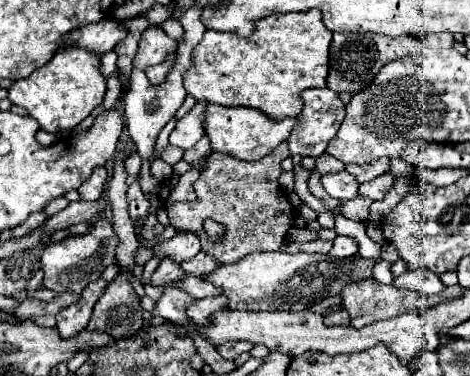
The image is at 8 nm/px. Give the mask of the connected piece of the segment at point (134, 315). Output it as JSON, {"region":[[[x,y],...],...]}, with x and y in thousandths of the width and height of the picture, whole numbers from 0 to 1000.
{"region":[[[249,731],[202,806],[194,854],[185,864],[194,880],[228,880],[245,896],[262,896],[304,870],[304,816],[279,753]]]}

